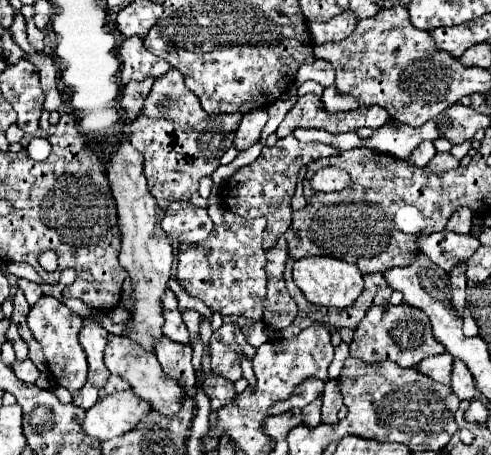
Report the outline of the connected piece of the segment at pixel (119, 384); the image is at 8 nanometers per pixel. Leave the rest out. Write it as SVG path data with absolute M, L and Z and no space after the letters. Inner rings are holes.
M111 376L109 378L109 382L105 384L105 388L101 390L101 398L105 398L105 396L109 396L109 394L115 394L115 392L121 392L121 390L129 390L129 384L123 380L123 378L119 378L119 376Z

